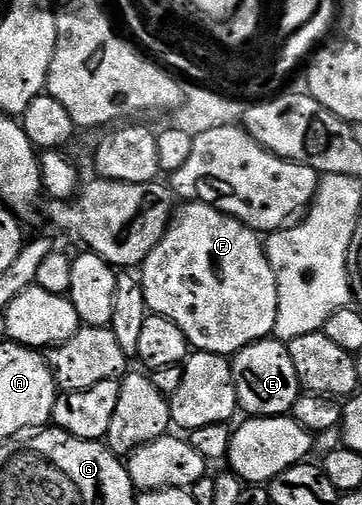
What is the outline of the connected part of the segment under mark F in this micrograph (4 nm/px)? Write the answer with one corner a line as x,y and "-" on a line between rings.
188,201
181,207
184,208
179,208
178,218
169,226
164,239
158,241
139,268
146,305
151,314
174,321
196,351
231,357
259,339
269,338
276,330
278,285
274,269
261,236
252,228
199,201

